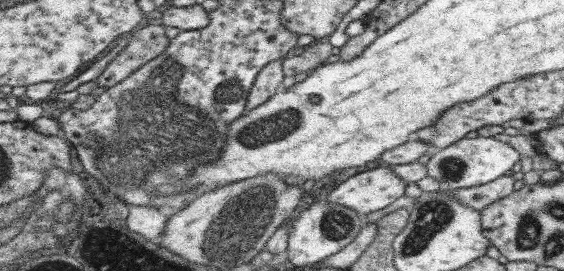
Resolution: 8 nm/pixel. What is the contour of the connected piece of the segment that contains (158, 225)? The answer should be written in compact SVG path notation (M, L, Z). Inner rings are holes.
M124 203L127 207L127 228L144 237L147 241L162 241L169 218L162 215L158 209L147 206L134 206Z

